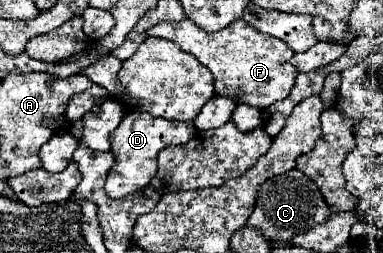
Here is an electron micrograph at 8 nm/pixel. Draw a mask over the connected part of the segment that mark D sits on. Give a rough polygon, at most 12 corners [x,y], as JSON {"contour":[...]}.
{"contour":[[129,112],[111,132],[109,198],[145,188],[165,146],[185,144],[193,122]]}

